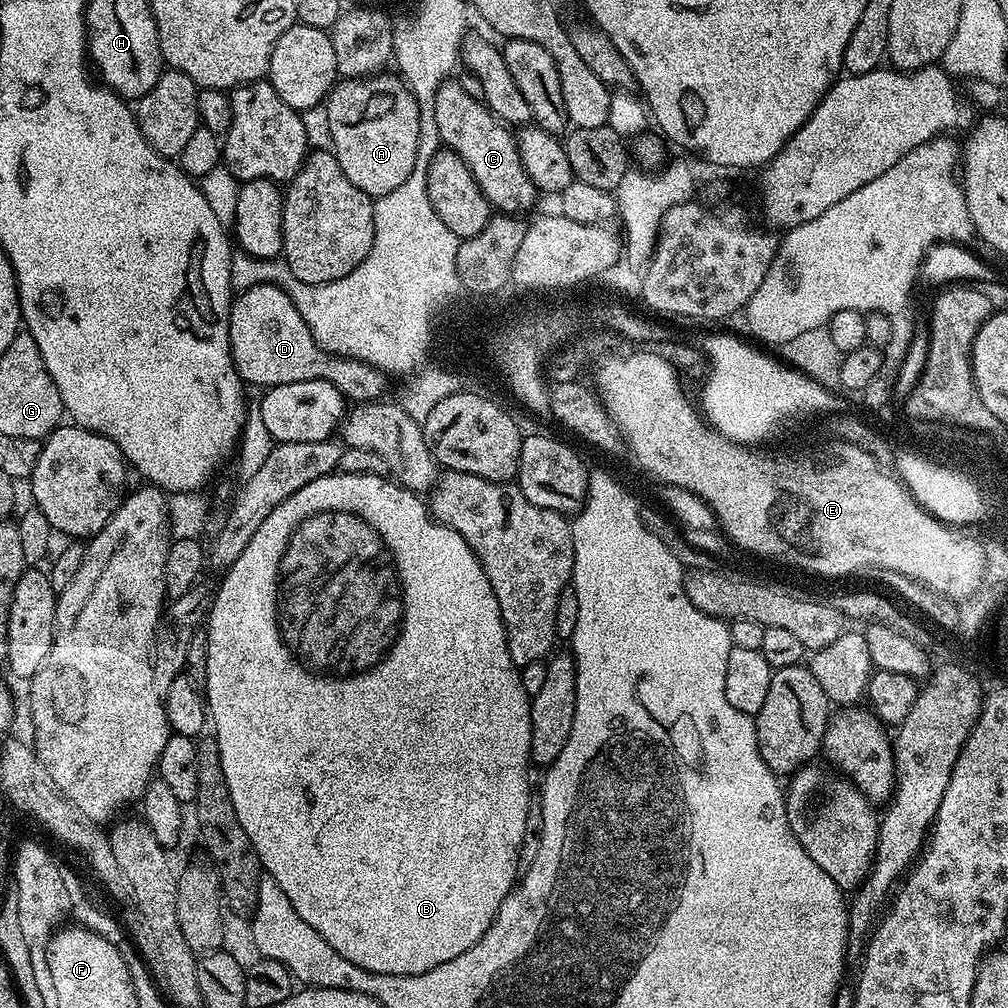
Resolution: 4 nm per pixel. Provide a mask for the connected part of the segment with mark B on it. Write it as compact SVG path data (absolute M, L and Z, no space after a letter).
M335 470L326 476L314 479L309 485L302 486L280 505L270 511L262 526L254 533L254 538L246 545L238 560L223 573L224 581L220 589L215 590L211 597L210 607L206 612L208 629L208 661L206 662L206 678L202 688L206 693L206 707L210 717L210 728L218 742L218 750L224 757L222 774L226 774L226 786L230 786L230 802L234 802L234 814L238 814L238 822L242 822L242 830L246 830L246 838L250 838L250 846L260 859L260 867L270 879L278 882L278 890L290 898L290 906L298 910L298 918L310 922L330 946L346 962L354 962L354 966L362 966L362 970L370 970L378 974L394 974L395 976L413 976L434 970L434 966L442 966L442 962L450 962L450 958L458 958L458 954L466 954L474 942L486 934L488 927L494 922L502 902L511 894L518 883L518 854L522 846L522 834L526 834L526 814L528 813L528 768L530 769L530 738L532 723L530 697L520 681L520 669L510 658L510 650L506 642L506 630L502 622L502 614L498 610L498 598L494 598L494 590L490 586L490 578L486 578L486 570L480 559L470 550L470 546L450 526L434 519L429 505L424 504L417 493L403 488L388 476L375 476L365 472L342 472Z

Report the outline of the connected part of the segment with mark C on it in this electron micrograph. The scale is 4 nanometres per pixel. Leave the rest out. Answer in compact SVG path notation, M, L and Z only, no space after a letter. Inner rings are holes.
M449 78L442 86L438 86L434 98L434 122L438 122L441 145L449 152L456 152L458 158L462 158L466 166L470 166L470 174L474 174L474 182L478 182L482 194L497 213L525 214L524 212L530 211L535 206L538 189L522 166L515 135L510 131L509 125L496 119L496 115L491 112L483 99L466 94L459 79Z

